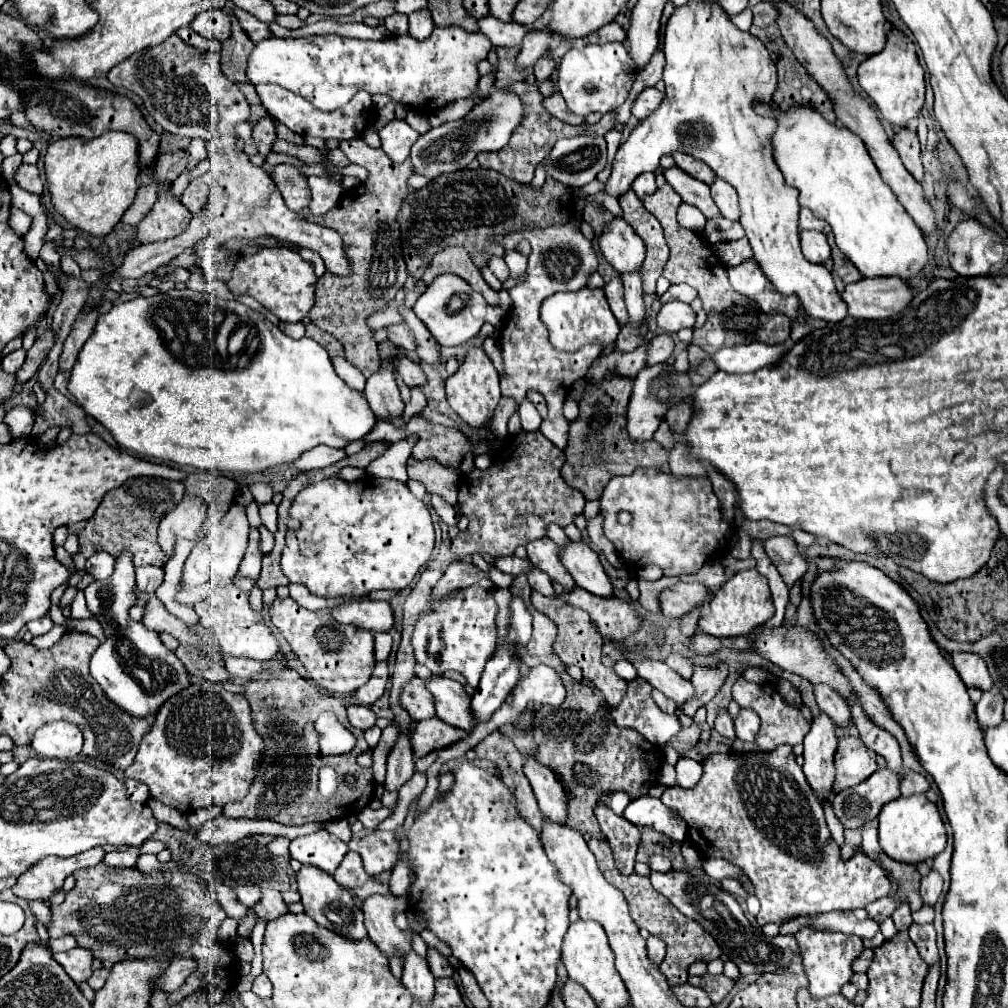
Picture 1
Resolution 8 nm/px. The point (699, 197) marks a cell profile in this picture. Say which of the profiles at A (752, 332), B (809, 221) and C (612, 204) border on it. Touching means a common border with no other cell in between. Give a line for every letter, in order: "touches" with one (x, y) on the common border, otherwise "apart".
A: touches (675, 190)
B: apart
C: apart

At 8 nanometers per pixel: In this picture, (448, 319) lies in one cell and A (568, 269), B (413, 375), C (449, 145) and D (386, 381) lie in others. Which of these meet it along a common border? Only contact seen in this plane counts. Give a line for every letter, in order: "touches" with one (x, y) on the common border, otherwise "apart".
A: touches (503, 321)
B: apart
C: apart
D: apart

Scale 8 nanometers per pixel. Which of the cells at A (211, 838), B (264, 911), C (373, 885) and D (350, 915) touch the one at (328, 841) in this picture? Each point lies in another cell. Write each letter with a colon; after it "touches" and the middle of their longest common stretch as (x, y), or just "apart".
A: touches (307, 833)
B: apart
C: apart
D: touches (318, 868)

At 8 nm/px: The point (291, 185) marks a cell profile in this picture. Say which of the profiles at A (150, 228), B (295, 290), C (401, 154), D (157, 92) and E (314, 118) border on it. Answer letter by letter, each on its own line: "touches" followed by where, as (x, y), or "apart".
A: apart
B: apart
C: apart
D: touches (282, 196)
E: apart

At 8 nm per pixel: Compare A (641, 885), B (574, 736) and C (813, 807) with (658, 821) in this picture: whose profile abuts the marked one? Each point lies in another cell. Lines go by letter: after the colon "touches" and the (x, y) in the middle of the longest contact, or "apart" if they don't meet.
A: apart
B: touches (640, 796)
C: touches (667, 805)

